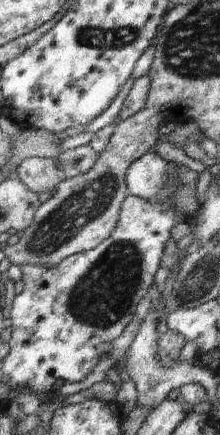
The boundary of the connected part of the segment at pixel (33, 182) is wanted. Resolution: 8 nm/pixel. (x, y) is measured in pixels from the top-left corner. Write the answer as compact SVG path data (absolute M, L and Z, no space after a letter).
M26 158L18 176L29 190L37 194L55 191L61 181L59 168L50 158Z

